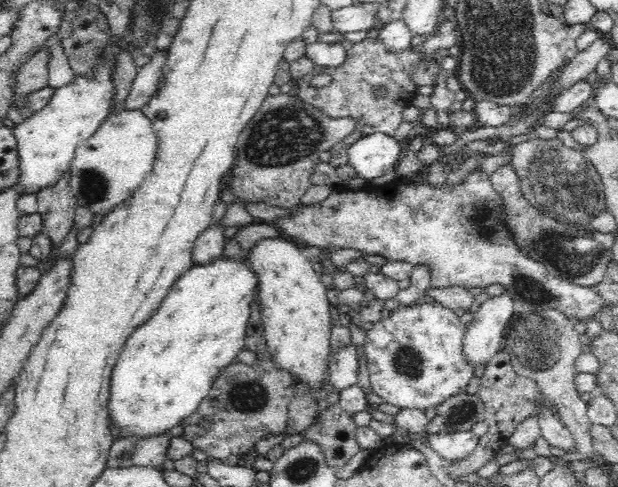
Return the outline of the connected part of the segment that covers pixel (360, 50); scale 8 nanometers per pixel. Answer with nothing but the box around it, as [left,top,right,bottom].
[296,18,458,168]

